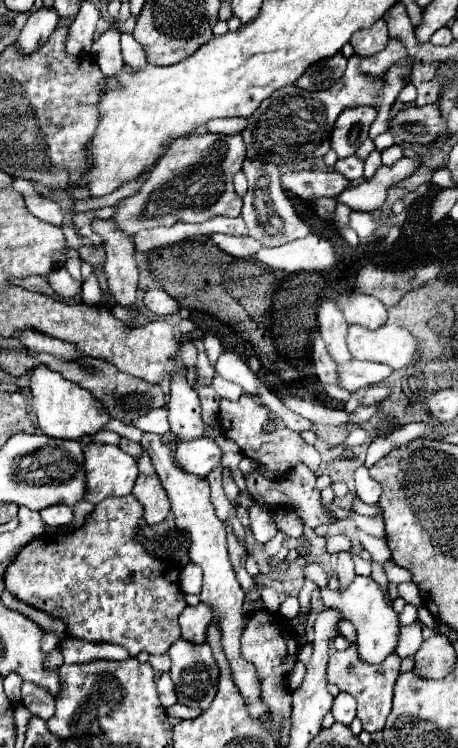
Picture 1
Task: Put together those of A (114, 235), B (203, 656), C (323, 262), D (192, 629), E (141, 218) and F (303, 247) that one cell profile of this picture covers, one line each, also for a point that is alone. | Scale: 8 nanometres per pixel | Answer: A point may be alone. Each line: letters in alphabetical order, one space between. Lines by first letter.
A
B
C F
D
E

